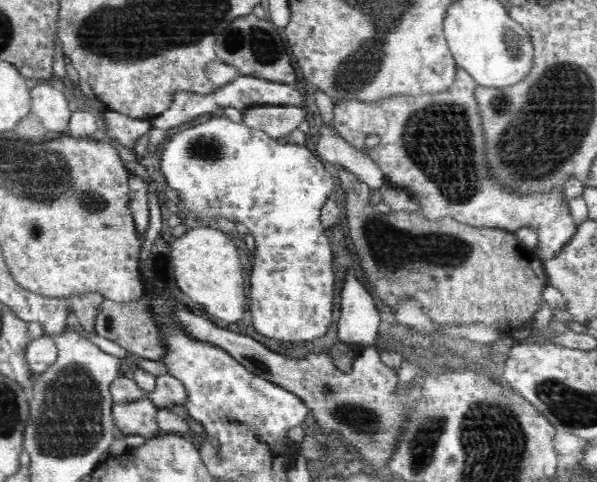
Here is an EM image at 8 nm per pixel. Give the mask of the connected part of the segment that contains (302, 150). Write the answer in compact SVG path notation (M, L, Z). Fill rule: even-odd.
M217 112L211 115L211 118L196 124L191 128L186 128L180 133L170 136L170 139L166 140L164 148L162 148L162 158L160 162L160 169L164 174L166 182L171 189L174 189L180 193L180 200L176 202L175 211L171 211L172 214L177 214L181 218L182 222L188 216L195 216L198 218L202 225L216 226L215 220L219 216L229 219L230 221L242 222L247 226L249 233L254 236L256 245L256 262L252 266L252 273L250 277L250 311L252 312L252 323L254 323L254 329L258 334L262 334L268 338L276 338L276 340L290 340L290 342L296 342L296 340L314 340L314 338L320 338L324 336L330 324L332 324L332 312L334 312L334 292L338 288L338 284L334 282L334 270L332 270L332 250L328 246L328 238L324 233L325 228L320 220L320 214L322 206L326 204L329 196L334 192L334 178L332 174L324 167L319 156L314 156L310 150L304 145L298 145L295 142L288 141L286 144L279 144L277 139L269 137L268 134L261 132L261 130L254 130L245 123L233 122L223 112ZM258 248L276 248L276 254L282 252L282 248L288 248L288 252L292 250L292 258L276 258L276 262L272 260L264 260L264 262L258 262Z

